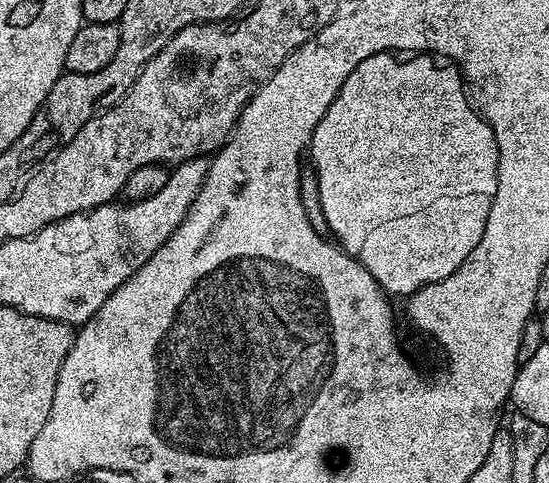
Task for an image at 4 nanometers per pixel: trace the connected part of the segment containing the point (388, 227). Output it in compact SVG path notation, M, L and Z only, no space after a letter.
M486 194L442 195L415 213L392 218L364 238L358 259L389 295L409 297L416 290L455 272L483 237L493 197Z

